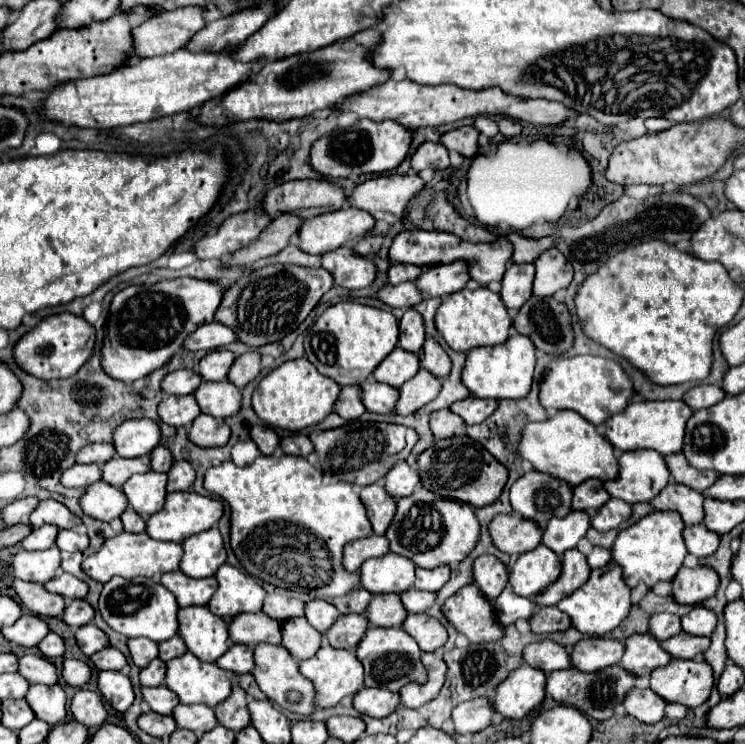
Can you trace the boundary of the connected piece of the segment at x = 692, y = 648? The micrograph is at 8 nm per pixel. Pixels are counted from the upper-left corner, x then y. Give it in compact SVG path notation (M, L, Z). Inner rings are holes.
M677 634L665 642L661 642L661 646L675 658L683 658L683 660L689 660L689 658L697 658L701 656L707 648L709 648L711 640L705 638L705 636L691 636L691 634Z

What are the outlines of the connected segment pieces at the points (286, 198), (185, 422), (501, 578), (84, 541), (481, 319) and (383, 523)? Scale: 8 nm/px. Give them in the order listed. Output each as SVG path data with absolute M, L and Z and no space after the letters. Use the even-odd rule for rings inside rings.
M305 178L271 188L263 200L263 208L271 218L277 218L281 212L313 218L339 210L345 202L345 188L339 184L323 178Z
M193 394L165 396L159 404L159 416L169 426L189 426L199 416L199 404Z
M483 554L475 560L473 574L475 574L477 586L489 600L495 600L509 582L507 566L497 556L491 556L491 554Z
M59 530L57 548L63 552L83 552L89 548L89 536L79 530Z
M479 286L477 290L463 288L457 294L451 294L449 298L445 298L435 314L435 326L453 350L469 352L479 346L503 344L511 336L513 318L497 292L489 290L487 286Z
M381 482L365 486L361 490L361 500L367 506L373 532L385 534L385 530L389 528L389 524L397 512L397 500L385 490L385 486Z

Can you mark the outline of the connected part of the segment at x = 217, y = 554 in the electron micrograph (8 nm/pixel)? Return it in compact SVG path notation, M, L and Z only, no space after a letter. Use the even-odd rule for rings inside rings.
M213 526L197 536L191 536L183 542L185 556L181 560L181 570L191 578L215 576L221 564L227 560L227 550L219 528Z

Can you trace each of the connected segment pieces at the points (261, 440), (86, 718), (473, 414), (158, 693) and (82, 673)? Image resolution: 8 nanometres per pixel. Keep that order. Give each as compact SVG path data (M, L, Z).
M255 426L251 430L251 438L265 456L271 456L279 448L279 436L271 426Z
M79 688L75 692L71 702L71 712L77 722L89 728L99 728L107 718L107 710L103 706L101 694L93 690L85 690L85 688Z
M469 396L465 400L459 400L451 406L451 410L465 420L465 424L481 424L485 418L489 418L499 406L499 400L493 398L475 398Z
M155 686L155 688L143 688L143 698L149 702L151 710L157 714L171 714L173 708L179 704L179 696L173 694L167 686Z
M67 658L63 662L63 678L71 686L85 686L91 680L91 668L87 662L77 658Z

